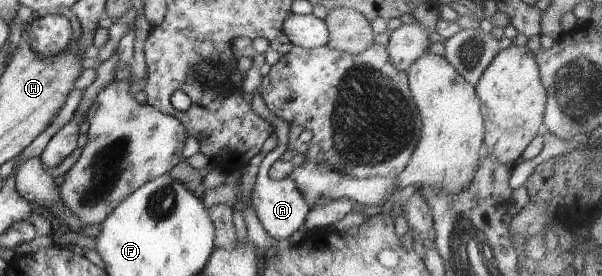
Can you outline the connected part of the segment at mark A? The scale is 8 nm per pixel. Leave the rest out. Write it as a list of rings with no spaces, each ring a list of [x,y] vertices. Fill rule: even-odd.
[[[254,92],[252,100],[250,100],[250,106],[254,113],[272,125],[278,137],[276,148],[266,154],[264,160],[261,161],[256,183],[252,192],[251,207],[255,210],[256,216],[262,223],[264,230],[266,230],[272,238],[275,238],[277,241],[280,238],[290,238],[296,230],[300,230],[300,228],[302,228],[311,208],[304,200],[298,185],[290,177],[277,181],[269,177],[269,171],[272,164],[280,159],[283,153],[288,149],[289,131],[291,125],[282,120],[282,118],[276,116],[266,106],[264,99],[258,92]]]

